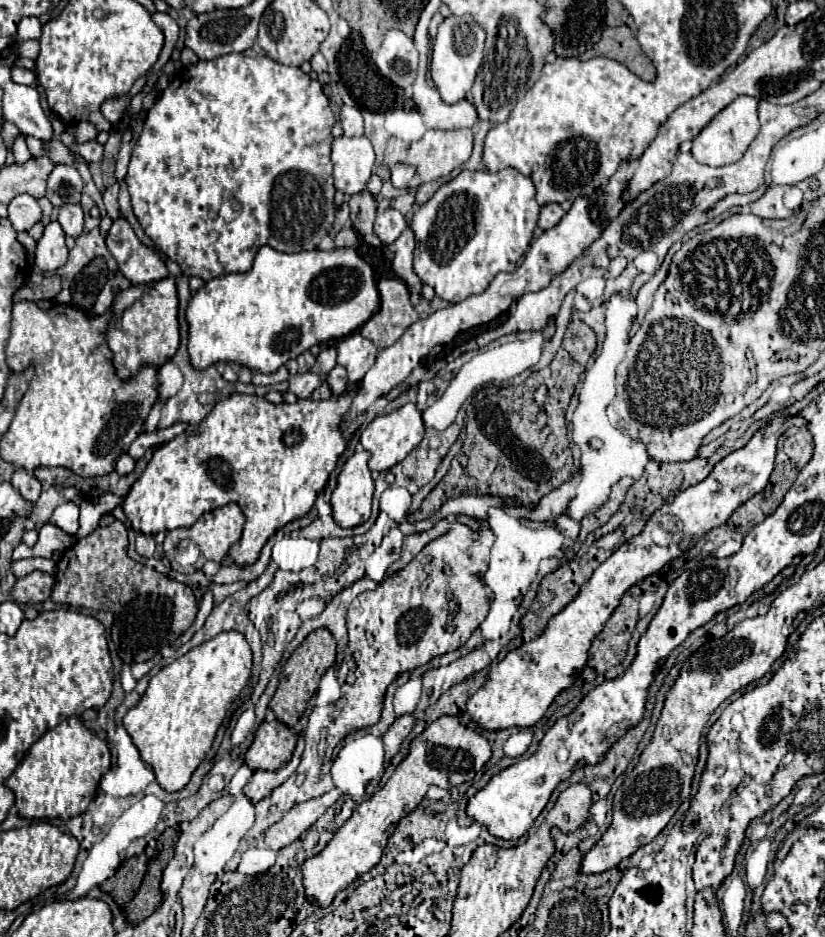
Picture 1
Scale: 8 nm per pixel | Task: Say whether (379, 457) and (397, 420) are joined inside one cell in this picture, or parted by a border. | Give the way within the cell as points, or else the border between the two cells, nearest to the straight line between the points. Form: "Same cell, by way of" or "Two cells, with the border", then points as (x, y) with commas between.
Same cell, by way of (393, 439)

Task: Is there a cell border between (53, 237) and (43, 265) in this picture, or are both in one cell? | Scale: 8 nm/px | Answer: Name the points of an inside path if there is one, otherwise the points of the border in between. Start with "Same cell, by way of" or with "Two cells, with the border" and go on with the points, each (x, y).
Same cell, by way of (42, 263)

